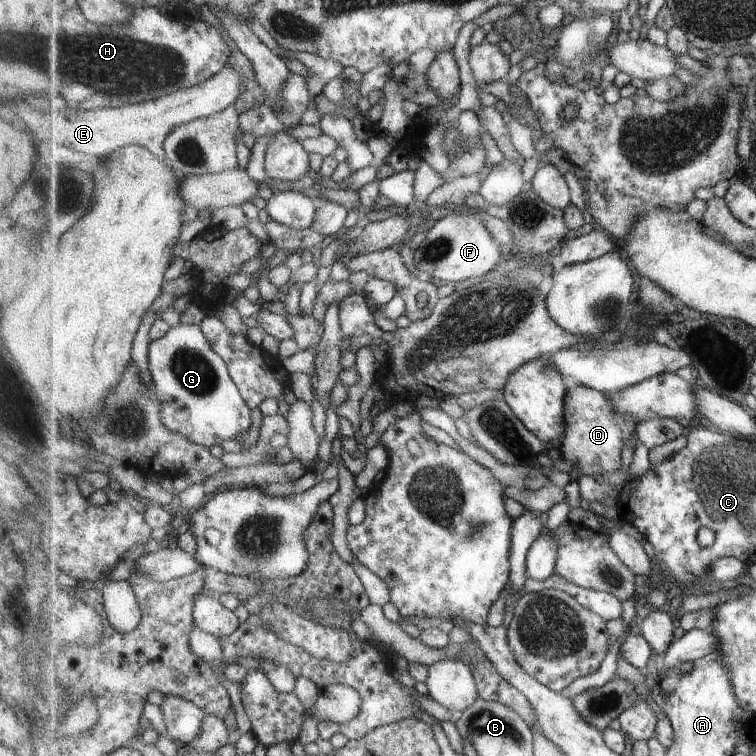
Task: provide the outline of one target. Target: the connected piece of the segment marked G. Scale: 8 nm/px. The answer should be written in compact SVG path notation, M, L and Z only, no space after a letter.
M180 324L149 344L147 355L157 396L161 398L161 418L167 428L179 432L189 440L206 447L223 444L226 440L237 439L241 432L249 430L252 424L251 409L245 402L237 383L232 379L228 364L213 350L199 325Z

